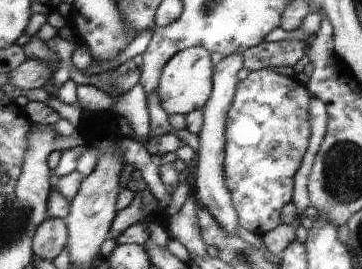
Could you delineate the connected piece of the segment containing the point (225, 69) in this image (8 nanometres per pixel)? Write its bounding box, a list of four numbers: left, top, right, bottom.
[194,53,245,234]

